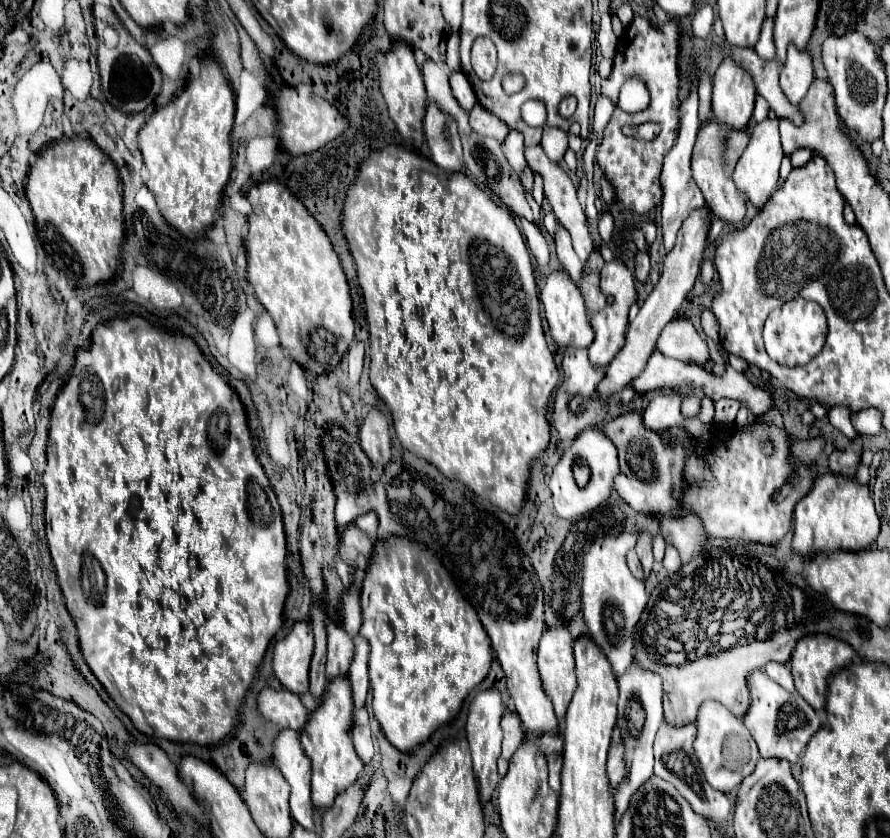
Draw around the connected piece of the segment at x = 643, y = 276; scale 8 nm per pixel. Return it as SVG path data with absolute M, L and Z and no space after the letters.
M637 251L635 254L635 277L639 284L647 285L649 281L649 272L651 269L650 259L648 255Z

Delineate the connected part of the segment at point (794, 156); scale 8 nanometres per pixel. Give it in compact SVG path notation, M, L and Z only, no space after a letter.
M799 149L799 151L791 153L791 163L793 163L793 167L803 167L809 163L811 157L813 157L813 153L809 149Z

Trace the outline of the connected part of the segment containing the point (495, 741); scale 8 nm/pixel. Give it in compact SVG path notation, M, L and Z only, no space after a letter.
M487 689L487 691L479 691L475 695L475 699L471 701L471 707L469 707L469 715L467 715L467 741L469 741L469 747L471 747L471 753L473 753L473 769L475 769L475 775L479 779L479 793L481 793L481 801L489 801L493 791L497 789L499 785L499 773L497 773L497 757L501 755L501 739L503 739L503 731L501 731L501 715L505 711L505 705L503 705L503 699L501 699L501 693L497 689Z

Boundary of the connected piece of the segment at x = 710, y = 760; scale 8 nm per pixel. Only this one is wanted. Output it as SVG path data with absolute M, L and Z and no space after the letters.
M705 701L705 705L701 705L695 725L697 739L693 743L693 749L709 785L721 793L735 791L741 785L741 781L753 773L757 761L761 759L753 737L749 735L741 719L737 719L723 705L713 701Z

